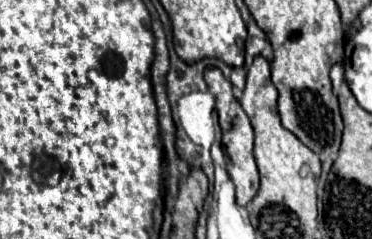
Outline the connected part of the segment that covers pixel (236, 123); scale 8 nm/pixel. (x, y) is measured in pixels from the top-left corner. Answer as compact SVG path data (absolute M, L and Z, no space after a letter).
M211 68L205 72L205 82L209 86L209 92L215 96L217 102L217 114L219 114L219 126L223 132L223 146L229 158L229 176L235 184L237 190L237 204L239 206L247 206L253 196L259 190L259 172L257 172L257 164L253 158L253 128L249 122L249 116L243 112L241 104L235 100L233 92L231 92L231 82L221 74L219 68Z

